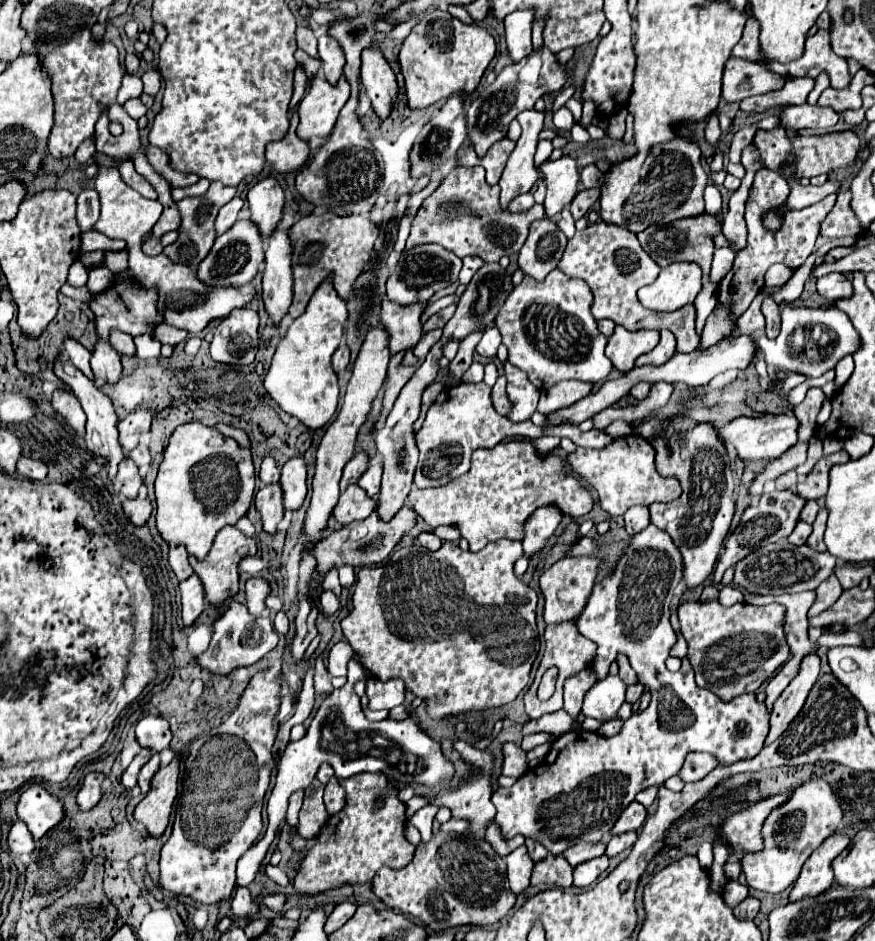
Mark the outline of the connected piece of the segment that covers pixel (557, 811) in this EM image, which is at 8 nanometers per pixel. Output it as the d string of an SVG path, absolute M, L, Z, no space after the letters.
M650 524L642 532L634 534L634 540L628 546L626 554L622 556L622 560L618 562L614 574L594 586L584 610L574 620L578 632L596 642L598 646L598 656L594 658L592 664L594 674L598 678L608 676L610 662L614 662L618 654L626 654L634 672L638 674L638 682L646 686L646 690L652 696L650 706L644 712L626 720L622 730L612 738L604 738L588 730L570 730L558 736L552 742L548 756L536 768L530 768L524 776L520 776L514 786L498 788L492 794L492 804L496 806L494 822L498 824L504 840L522 834L524 838L540 842L550 854L558 856L566 848L578 844L580 840L584 842L602 840L604 834L612 830L620 814L626 810L626 806L636 798L636 794L642 788L664 784L670 776L678 774L686 750L708 752L716 756L718 764L722 766L752 758L762 750L768 732L768 712L764 704L756 702L754 694L742 694L732 702L716 700L714 694L696 685L694 670L687 657L682 659L678 671L666 670L664 662L670 656L670 648L676 644L676 632L670 626L670 600L680 578L682 556L678 548L674 548L670 536L666 536L660 528Z

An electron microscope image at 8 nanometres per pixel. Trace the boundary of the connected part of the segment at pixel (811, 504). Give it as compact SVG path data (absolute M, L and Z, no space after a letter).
M808 500L806 506L804 506L804 510L802 510L802 514L800 514L800 520L812 524L814 518L816 518L816 514L818 514L818 504L816 504L816 500Z

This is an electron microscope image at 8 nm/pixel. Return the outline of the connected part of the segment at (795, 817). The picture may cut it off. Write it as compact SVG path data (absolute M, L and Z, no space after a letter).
M812 780L798 786L784 804L776 806L762 826L764 848L758 852L746 852L742 858L742 870L750 888L778 894L786 890L798 878L798 872L806 858L832 836L842 822L842 810L838 796L824 780Z

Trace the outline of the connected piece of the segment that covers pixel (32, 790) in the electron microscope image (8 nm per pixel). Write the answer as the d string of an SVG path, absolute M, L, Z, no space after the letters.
M32 784L20 794L16 816L28 826L32 838L40 840L62 820L64 808L56 796L48 794L40 784Z

